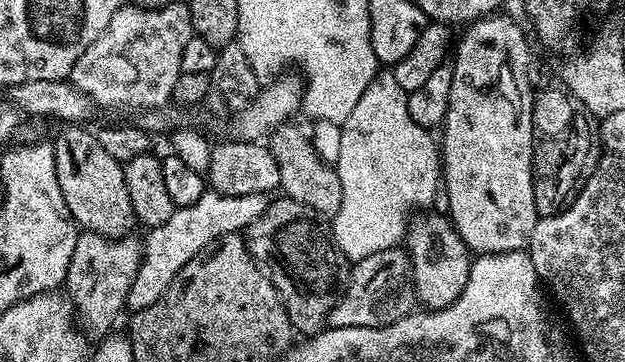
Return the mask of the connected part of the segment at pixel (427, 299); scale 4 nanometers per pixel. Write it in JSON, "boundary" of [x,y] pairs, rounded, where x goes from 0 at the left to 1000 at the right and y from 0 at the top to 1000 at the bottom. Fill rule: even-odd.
{"boundary":[[[715,591],[691,594],[667,616],[664,608],[650,641],[650,691],[659,727],[659,785],[674,851],[704,859],[733,831],[755,760],[757,707]]]}

